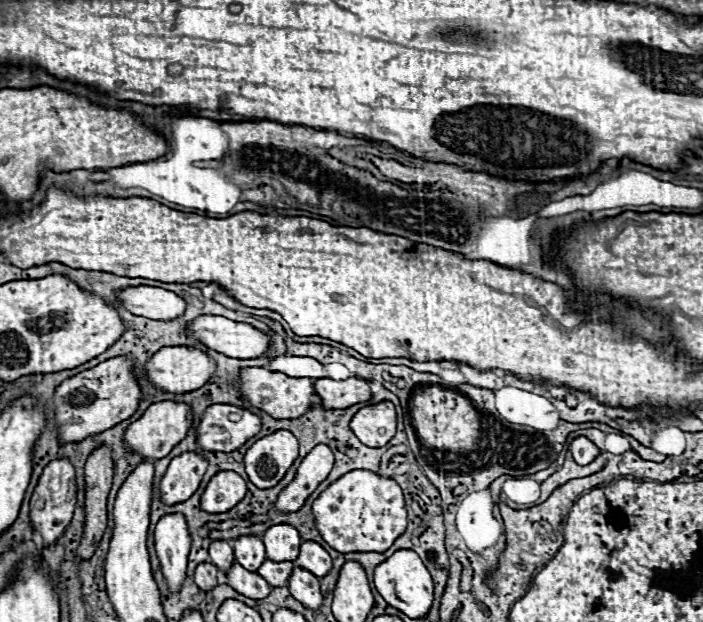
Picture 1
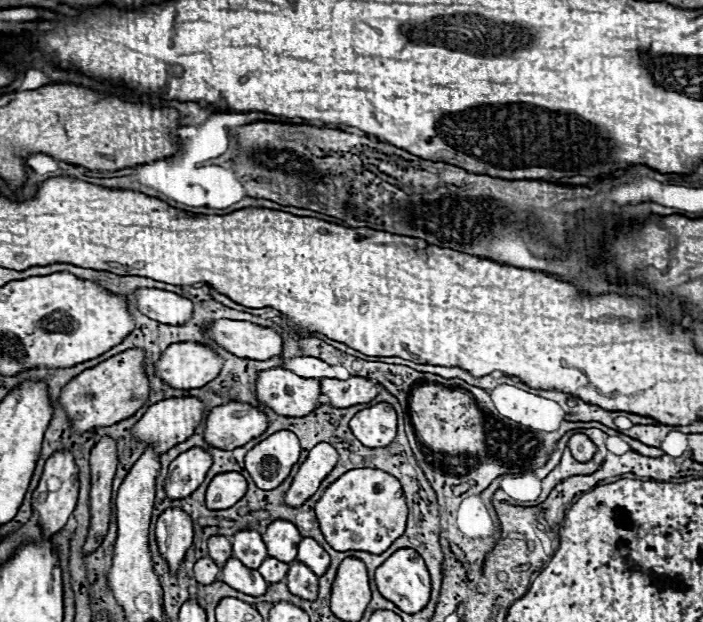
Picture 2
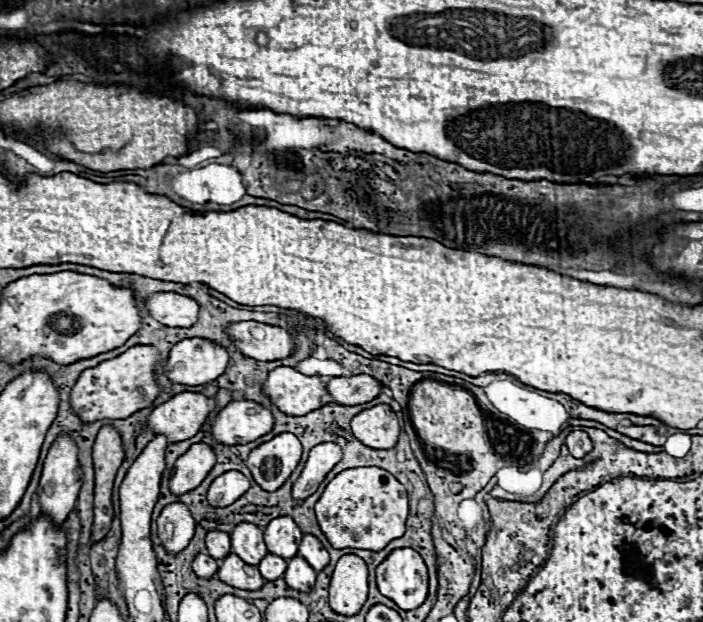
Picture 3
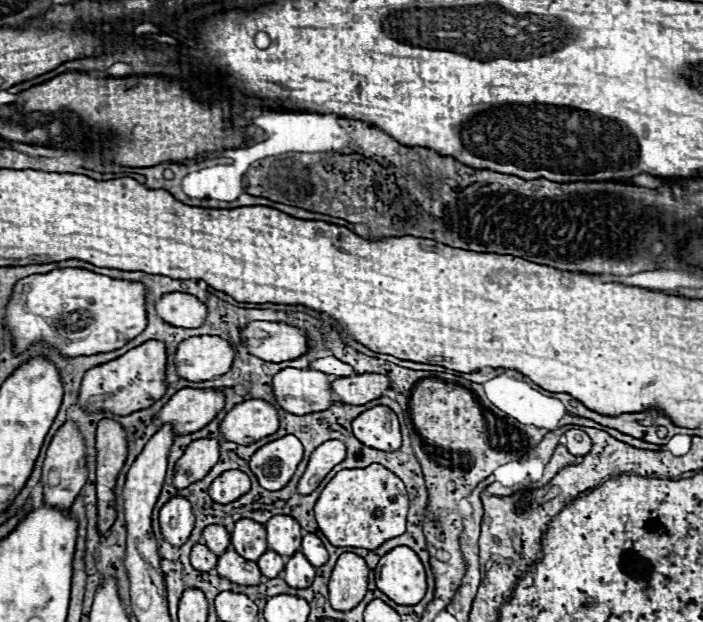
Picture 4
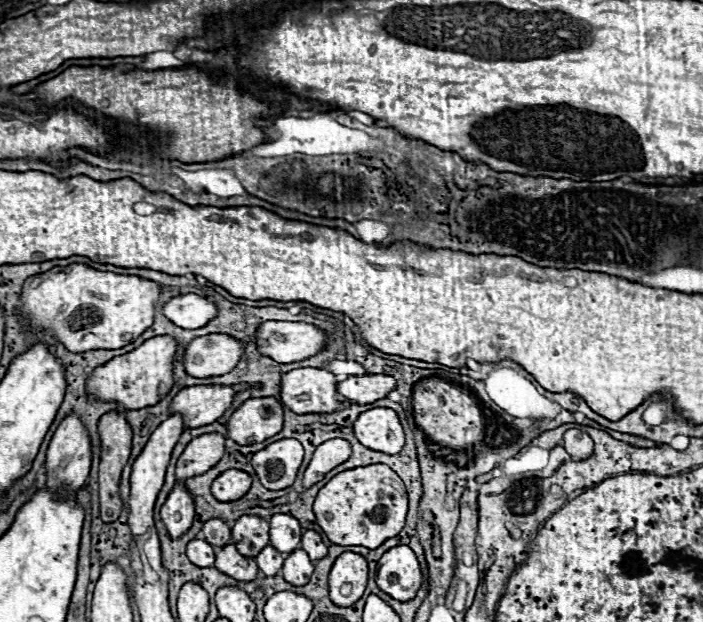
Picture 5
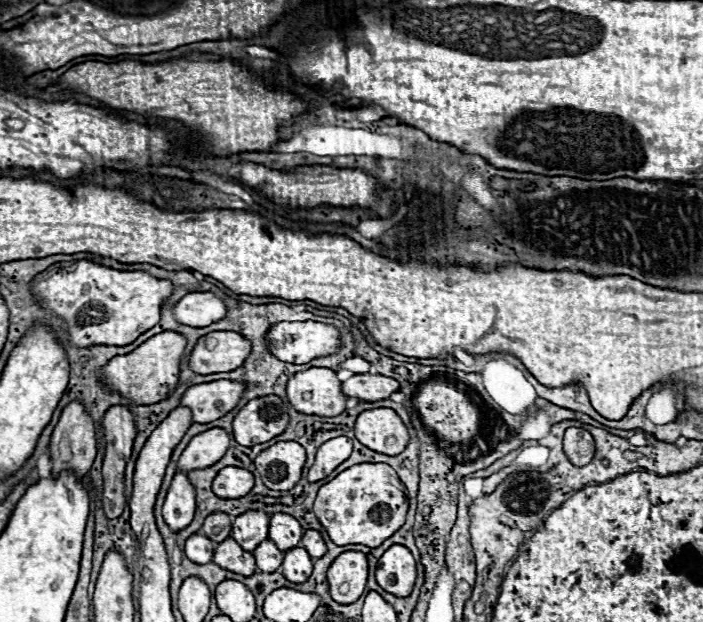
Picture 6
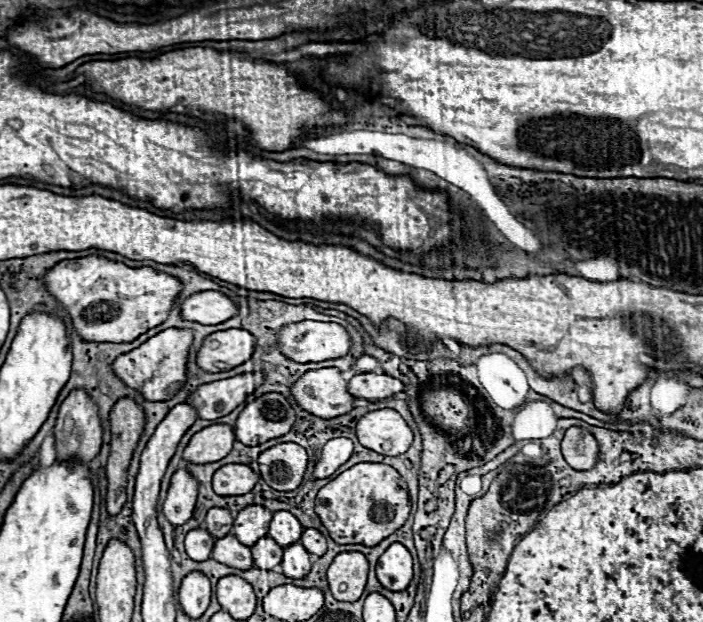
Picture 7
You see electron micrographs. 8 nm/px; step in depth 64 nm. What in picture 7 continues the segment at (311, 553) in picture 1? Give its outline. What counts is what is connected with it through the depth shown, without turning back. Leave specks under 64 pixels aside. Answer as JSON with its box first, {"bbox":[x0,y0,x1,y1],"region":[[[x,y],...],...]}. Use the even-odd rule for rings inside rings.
{"bbox":[300,528,326,556],"region":[[[306,528],[306,530],[302,532],[300,542],[302,542],[302,546],[304,546],[310,554],[314,554],[314,556],[322,556],[322,554],[326,552],[326,538],[324,538],[318,530],[314,530],[314,528]]]}

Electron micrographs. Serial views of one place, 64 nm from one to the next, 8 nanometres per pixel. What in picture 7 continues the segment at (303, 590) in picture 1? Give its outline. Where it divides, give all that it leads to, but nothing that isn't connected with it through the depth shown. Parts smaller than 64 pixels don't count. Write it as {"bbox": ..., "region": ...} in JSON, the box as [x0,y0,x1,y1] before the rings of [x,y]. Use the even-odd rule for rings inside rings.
{"bbox":[282,544,312,580],"region":[[[292,544],[292,546],[284,548],[282,568],[284,568],[284,576],[294,578],[294,580],[302,580],[304,576],[308,576],[310,568],[312,568],[310,554],[304,550],[302,544]]]}

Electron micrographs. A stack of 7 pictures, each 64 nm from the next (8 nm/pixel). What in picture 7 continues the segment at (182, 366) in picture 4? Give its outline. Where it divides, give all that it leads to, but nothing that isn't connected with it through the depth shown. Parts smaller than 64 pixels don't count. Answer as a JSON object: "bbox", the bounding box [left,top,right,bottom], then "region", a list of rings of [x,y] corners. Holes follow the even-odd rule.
{"bbox":[196,330,254,372],"region":[[[222,330],[214,332],[204,338],[198,354],[196,354],[196,364],[204,372],[226,372],[232,370],[246,360],[252,358],[254,352],[254,336],[246,330]]]}

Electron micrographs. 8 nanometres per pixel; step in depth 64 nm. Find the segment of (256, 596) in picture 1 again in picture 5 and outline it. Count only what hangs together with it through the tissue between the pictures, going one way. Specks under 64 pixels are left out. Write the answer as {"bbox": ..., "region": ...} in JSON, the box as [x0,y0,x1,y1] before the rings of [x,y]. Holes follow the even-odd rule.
{"bbox":[214,544,258,582],"region":[[[228,544],[216,552],[216,564],[214,566],[220,572],[224,572],[226,576],[240,580],[240,582],[248,582],[248,580],[258,578],[258,568],[256,568],[254,558],[240,556],[240,552],[236,550],[234,544]]]}

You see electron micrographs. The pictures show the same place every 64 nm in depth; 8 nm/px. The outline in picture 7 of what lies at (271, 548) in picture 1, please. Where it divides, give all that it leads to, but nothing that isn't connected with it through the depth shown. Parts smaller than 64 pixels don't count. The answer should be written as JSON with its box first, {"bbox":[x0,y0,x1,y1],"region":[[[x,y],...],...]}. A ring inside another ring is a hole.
{"bbox":[268,510,304,548],"region":[[[284,510],[274,512],[272,522],[270,522],[268,536],[272,540],[276,540],[282,548],[288,548],[288,546],[296,544],[300,540],[302,532],[304,532],[304,528],[296,520],[296,516],[292,516],[290,512],[284,512]]]}

